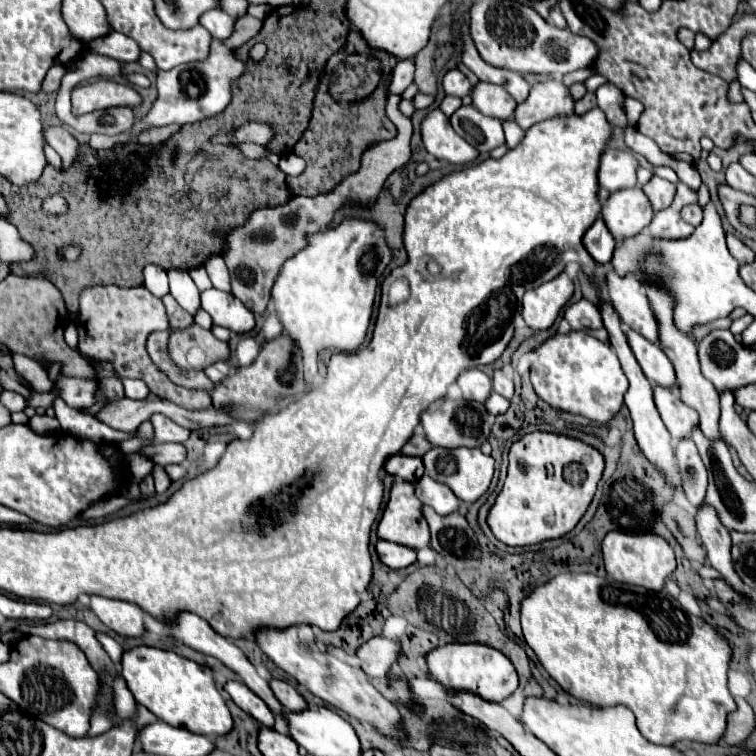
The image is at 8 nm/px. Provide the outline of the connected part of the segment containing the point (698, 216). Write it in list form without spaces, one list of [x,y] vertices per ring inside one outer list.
[[[687,205],[687,207],[683,207],[681,215],[683,215],[683,219],[685,219],[687,223],[691,223],[691,225],[695,225],[695,227],[703,221],[703,209],[701,209],[699,205]]]

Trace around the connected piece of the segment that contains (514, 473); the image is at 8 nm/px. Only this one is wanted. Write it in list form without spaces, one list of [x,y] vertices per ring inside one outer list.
[[[545,431],[525,435],[511,445],[505,487],[489,513],[489,527],[509,547],[535,545],[569,533],[595,497],[603,469],[601,451],[579,439]]]

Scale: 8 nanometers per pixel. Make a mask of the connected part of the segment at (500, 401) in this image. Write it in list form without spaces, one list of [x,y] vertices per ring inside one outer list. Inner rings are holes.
[[[491,393],[489,399],[485,401],[485,405],[487,405],[487,411],[491,415],[501,415],[501,413],[505,413],[509,409],[509,401],[503,399],[499,393]]]

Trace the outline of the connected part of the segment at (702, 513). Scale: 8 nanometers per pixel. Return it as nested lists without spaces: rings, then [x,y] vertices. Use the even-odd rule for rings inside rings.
[[[711,505],[699,507],[695,521],[697,521],[697,531],[703,541],[703,547],[707,549],[709,565],[713,569],[717,569],[721,573],[721,577],[735,591],[739,591],[747,599],[753,599],[751,589],[745,587],[745,583],[739,579],[739,573],[735,571],[735,567],[731,563],[731,537],[729,537],[729,531],[721,525],[715,509]]]

